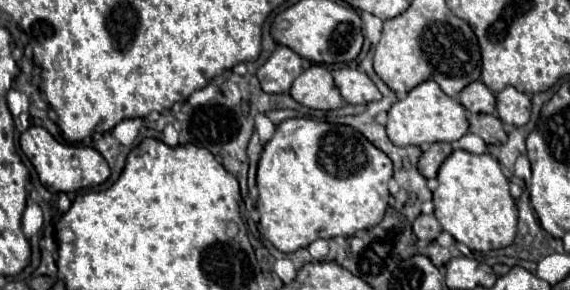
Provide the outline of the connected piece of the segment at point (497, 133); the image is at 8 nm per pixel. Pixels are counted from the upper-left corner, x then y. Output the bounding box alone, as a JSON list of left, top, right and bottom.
[470,114,506,144]

